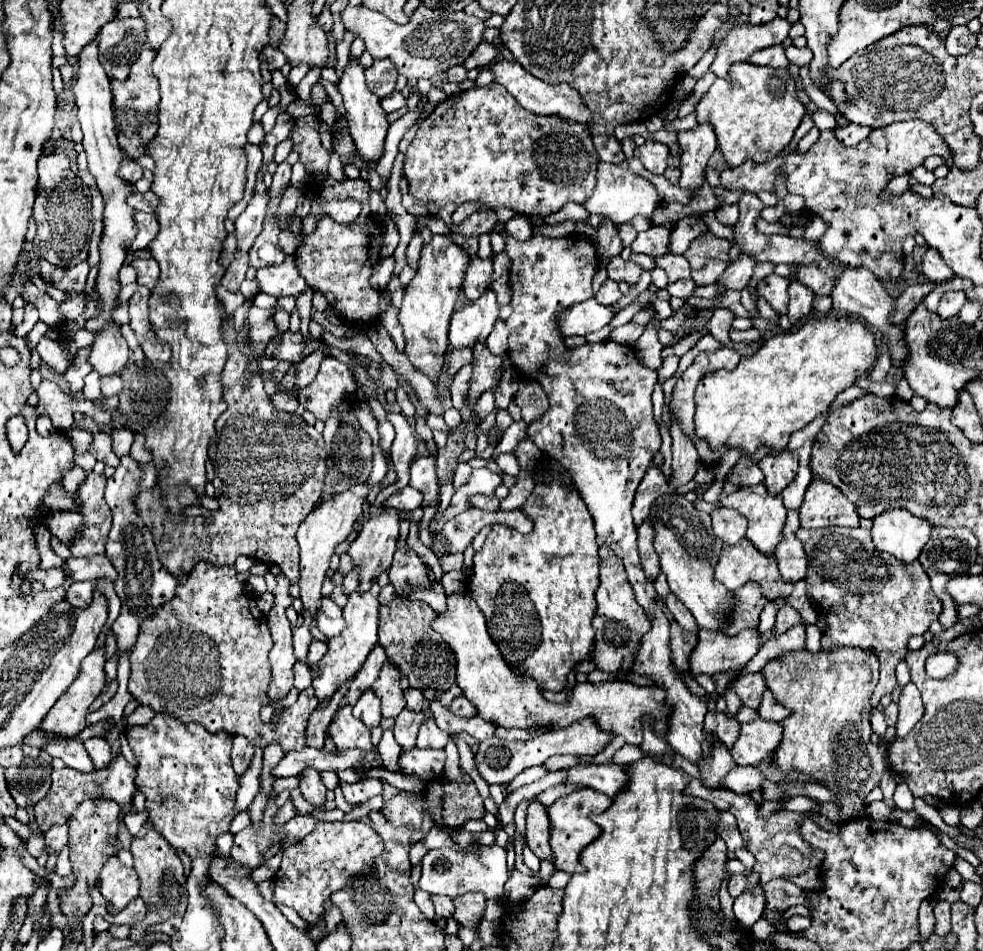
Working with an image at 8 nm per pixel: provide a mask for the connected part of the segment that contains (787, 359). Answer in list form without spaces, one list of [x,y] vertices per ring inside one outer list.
[[[847,317],[809,319],[795,331],[777,333],[767,339],[761,349],[753,357],[745,357],[735,371],[715,371],[701,379],[695,393],[695,433],[707,439],[713,449],[725,443],[729,447],[741,447],[743,453],[749,455],[765,443],[775,451],[783,451],[793,431],[803,429],[817,415],[827,413],[837,395],[855,385],[857,377],[867,375],[875,361],[875,337],[861,321],[851,321]]]

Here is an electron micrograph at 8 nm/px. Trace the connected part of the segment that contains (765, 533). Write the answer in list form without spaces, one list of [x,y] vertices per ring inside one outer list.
[[[755,485],[727,495],[725,499],[721,499],[721,505],[741,511],[749,521],[747,539],[763,555],[775,555],[775,547],[781,541],[781,531],[787,517],[781,495],[773,497],[765,491],[765,485]]]

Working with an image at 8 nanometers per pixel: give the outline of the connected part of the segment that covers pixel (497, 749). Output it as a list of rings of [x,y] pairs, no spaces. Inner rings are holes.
[[[585,717],[585,719],[575,721],[573,725],[569,725],[565,729],[549,731],[549,733],[539,735],[539,737],[535,737],[531,741],[525,741],[525,743],[521,743],[521,741],[505,743],[497,737],[491,737],[491,739],[479,743],[479,751],[477,751],[477,757],[475,757],[475,767],[487,783],[501,785],[501,783],[513,781],[513,777],[519,775],[523,769],[545,763],[553,755],[597,755],[613,741],[613,737],[615,737],[613,733],[599,729],[599,725],[593,717]]]

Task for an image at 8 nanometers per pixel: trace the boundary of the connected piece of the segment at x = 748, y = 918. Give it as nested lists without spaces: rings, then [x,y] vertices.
[[[755,887],[751,891],[745,891],[735,899],[733,905],[737,921],[741,921],[745,927],[753,927],[753,923],[763,915],[765,911],[765,895],[761,887]]]

